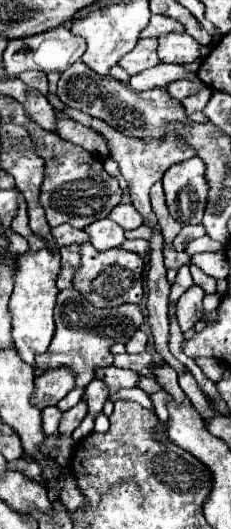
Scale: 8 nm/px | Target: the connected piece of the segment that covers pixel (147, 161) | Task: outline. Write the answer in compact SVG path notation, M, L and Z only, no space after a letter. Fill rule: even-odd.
M47 93L47 99L49 99L49 103L51 103L57 111L61 111L61 113L65 113L67 117L75 119L77 123L81 123L81 125L97 131L97 133L107 141L109 157L119 163L121 175L123 175L123 177L127 179L127 183L129 183L129 195L131 195L133 207L143 215L143 225L149 225L149 227L155 229L155 227L157 227L157 217L155 217L153 211L151 211L149 189L153 187L153 183L157 183L157 181L163 177L163 173L167 171L167 167L171 167L173 163L179 163L181 159L191 159L191 157L195 155L195 151L191 151L191 147L187 147L181 139L177 139L177 137L173 135L173 129L175 129L175 127L169 127L169 129L167 129L167 139L165 139L163 143L157 143L157 141L143 143L141 139L131 139L131 137L121 135L119 131L115 131L115 129L109 127L107 123L103 123L101 119L95 119L95 117L91 117L91 115L87 115L87 113L69 109L69 107L63 105L63 103L57 99L57 95L53 95L53 93ZM183 149L185 149L185 151L183 151Z

